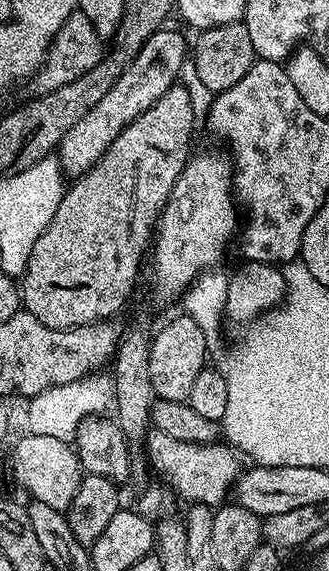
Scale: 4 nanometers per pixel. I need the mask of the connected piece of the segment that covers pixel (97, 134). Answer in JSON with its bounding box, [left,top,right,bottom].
[55,26,191,178]

